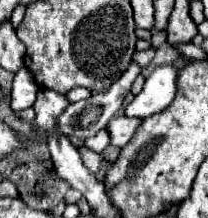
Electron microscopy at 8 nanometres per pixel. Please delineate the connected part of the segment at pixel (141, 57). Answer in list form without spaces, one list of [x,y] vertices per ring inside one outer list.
[[[152,45],[145,51],[135,52],[132,60],[136,62],[141,69],[144,69],[153,59],[156,53],[156,48]]]

